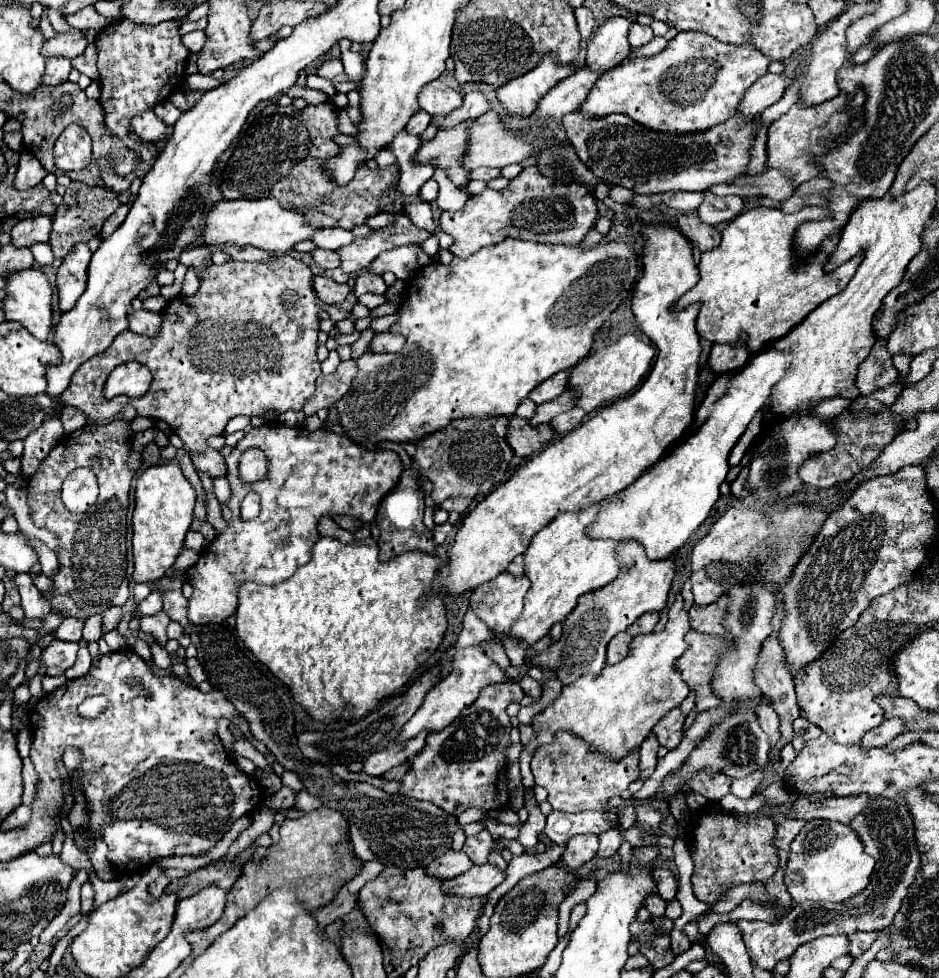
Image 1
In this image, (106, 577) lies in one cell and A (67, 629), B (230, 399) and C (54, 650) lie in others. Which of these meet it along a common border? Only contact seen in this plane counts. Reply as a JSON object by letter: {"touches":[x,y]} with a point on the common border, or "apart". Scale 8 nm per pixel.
{"A":{"touches":[75,618]},"B":{"touches":[100,423]},"C":"apart"}

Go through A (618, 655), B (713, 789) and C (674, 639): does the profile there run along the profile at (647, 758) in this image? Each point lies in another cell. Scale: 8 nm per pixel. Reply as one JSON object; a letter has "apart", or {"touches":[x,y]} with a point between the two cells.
{"A":"apart","B":"apart","C":{"touches":[644,741]}}

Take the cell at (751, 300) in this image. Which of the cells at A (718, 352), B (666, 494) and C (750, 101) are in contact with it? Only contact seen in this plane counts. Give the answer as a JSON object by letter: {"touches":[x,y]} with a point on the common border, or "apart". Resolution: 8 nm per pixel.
{"A":{"touches":[737,341]},"B":{"touches":[758,351]},"C":"apart"}

